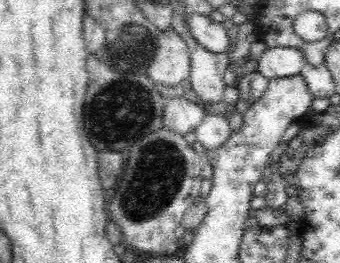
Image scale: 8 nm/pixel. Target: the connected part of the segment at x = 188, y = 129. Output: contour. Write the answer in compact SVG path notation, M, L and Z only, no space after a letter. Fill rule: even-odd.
M173 98L165 102L162 125L172 131L172 134L192 139L204 116L204 110L200 106L186 100L186 98Z

